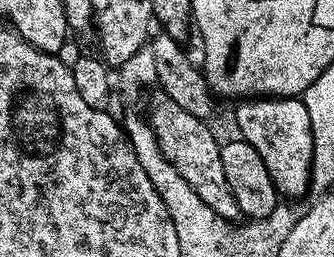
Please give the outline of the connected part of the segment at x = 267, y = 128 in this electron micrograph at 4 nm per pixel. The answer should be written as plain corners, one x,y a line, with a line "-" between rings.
259,97
245,99
237,109
237,129
240,140
251,143
255,151
259,151
259,159
267,163
267,171
277,182
277,192
282,198
293,199
301,193
301,189
308,190
311,182
311,167
313,166
313,136
311,135
311,115
307,115
304,100
296,97

